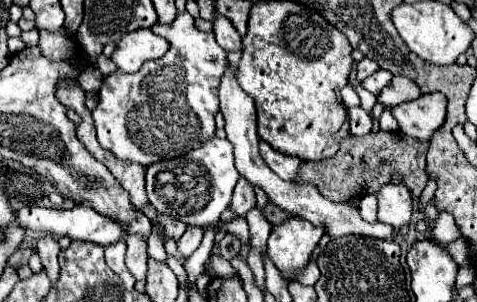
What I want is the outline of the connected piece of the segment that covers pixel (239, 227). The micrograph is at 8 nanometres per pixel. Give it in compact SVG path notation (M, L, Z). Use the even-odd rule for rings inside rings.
M235 217L226 224L222 224L217 231L224 230L227 233L233 233L241 245L249 245L251 247L251 233L249 233L249 227L245 218Z

